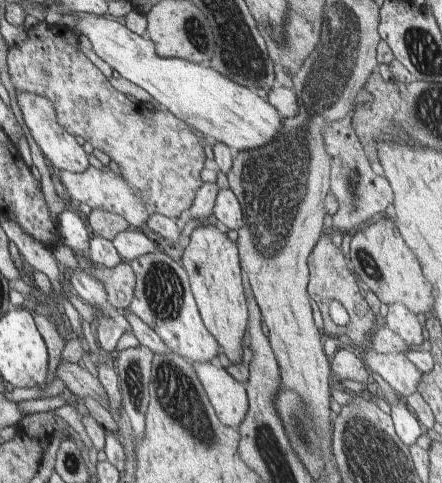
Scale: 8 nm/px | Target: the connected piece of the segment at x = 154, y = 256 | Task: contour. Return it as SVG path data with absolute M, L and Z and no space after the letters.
M162 250L135 258L130 264L136 275L137 283L134 298L128 310L136 314L142 322L145 322L164 341L166 348L170 351L184 357L190 362L216 363L216 356L221 351L220 346L216 338L207 332L206 325L201 319L199 308L191 291L191 284L189 283L189 278L184 267L176 263L176 261L166 255Z

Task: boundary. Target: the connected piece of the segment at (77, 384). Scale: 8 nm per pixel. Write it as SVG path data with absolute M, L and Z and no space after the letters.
M60 361L56 376L60 377L71 392L80 397L95 398L109 410L107 393L98 378L81 368L78 363Z

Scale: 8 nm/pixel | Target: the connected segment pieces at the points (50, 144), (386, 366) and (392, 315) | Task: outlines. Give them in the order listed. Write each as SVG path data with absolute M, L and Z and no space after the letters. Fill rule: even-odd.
M16 88L16 100L22 112L24 122L28 126L28 130L30 130L32 138L34 138L40 150L42 150L51 169L83 173L90 166L88 161L89 154L84 151L83 146L78 144L75 136L72 136L65 128L62 128L57 119L58 113L54 103L36 93L29 93L28 91L18 92L18 90L20 89Z
M368 348L364 349L362 355L368 371L378 372L402 399L407 399L417 392L422 373L405 353L390 353L384 356L373 348Z
M394 303L389 306L386 316L387 326L395 330L409 346L426 344L422 337L422 326L416 315L415 312L401 303Z

